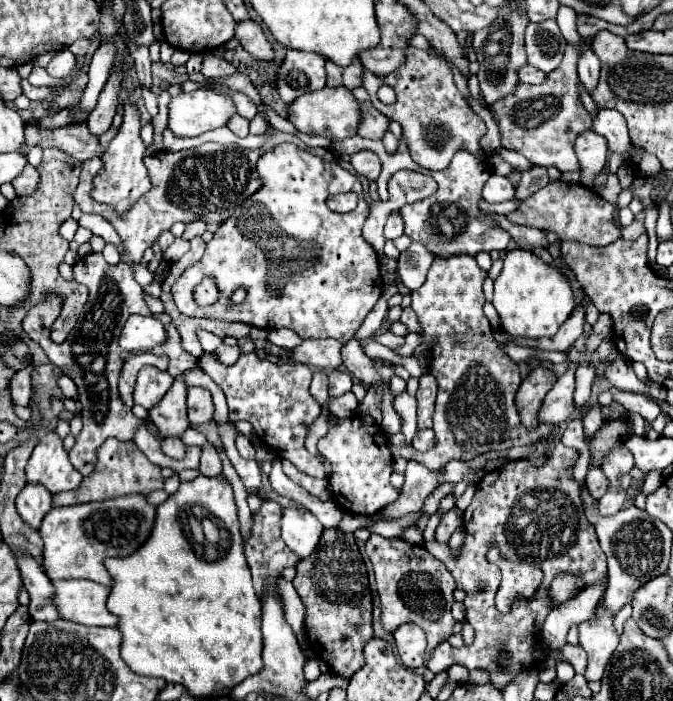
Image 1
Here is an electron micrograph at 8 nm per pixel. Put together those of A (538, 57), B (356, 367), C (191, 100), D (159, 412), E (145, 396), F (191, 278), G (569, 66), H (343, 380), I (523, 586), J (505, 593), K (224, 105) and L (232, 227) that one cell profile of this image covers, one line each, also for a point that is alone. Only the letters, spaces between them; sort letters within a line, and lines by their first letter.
A
B
C K
D
E
F L
G
H
I J

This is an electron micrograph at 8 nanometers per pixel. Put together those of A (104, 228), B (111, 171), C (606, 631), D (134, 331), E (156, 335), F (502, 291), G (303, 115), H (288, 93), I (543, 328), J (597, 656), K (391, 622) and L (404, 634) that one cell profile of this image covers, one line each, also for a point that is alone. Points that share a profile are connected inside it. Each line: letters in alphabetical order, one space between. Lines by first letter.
A
B
C J
D E
F I
G
H
K
L

